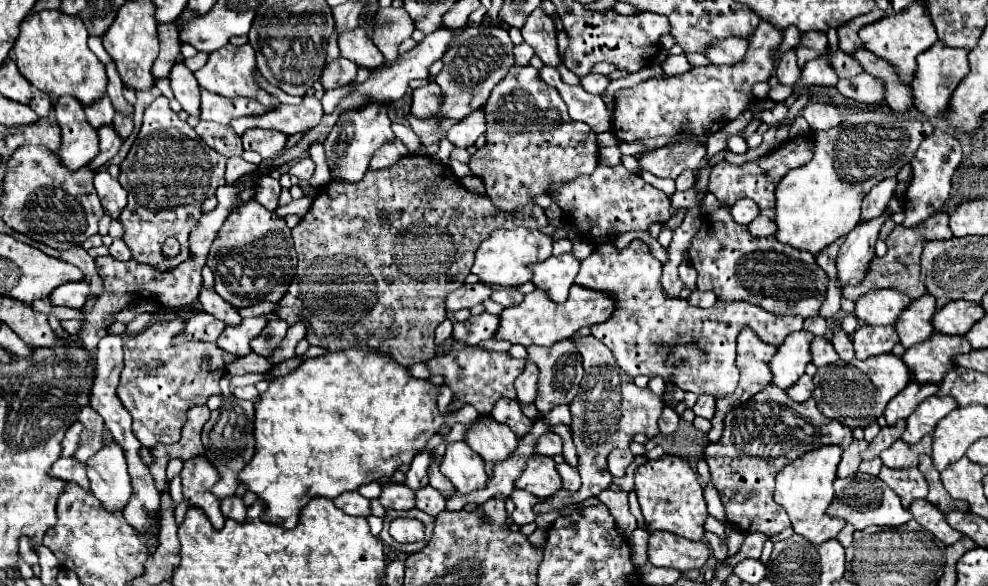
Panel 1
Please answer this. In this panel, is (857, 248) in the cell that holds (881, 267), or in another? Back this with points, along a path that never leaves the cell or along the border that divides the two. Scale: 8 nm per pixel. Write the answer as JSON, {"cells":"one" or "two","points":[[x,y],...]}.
{"cells":"two","points":[[841,287],[849,285],[859,285],[859,283],[863,281],[864,276],[867,274],[868,266],[872,261],[873,255],[875,255]]}

